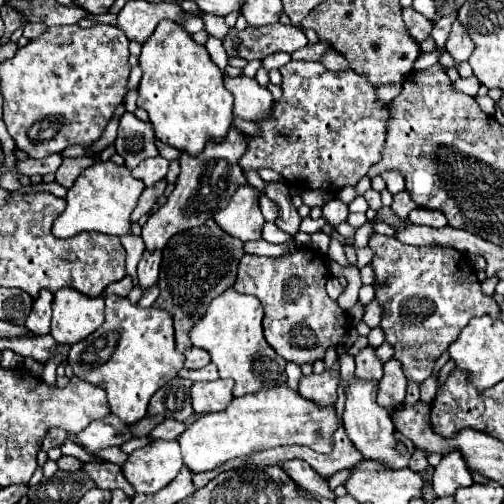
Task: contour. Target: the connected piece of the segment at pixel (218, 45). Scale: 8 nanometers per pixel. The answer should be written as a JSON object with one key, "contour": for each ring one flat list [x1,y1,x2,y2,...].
{"contour":[[208,36,208,40,206,40,206,50,208,50,208,54,210,54,210,58,218,64,218,68,226,68,228,66,228,58,226,58,226,52,224,52,224,46,222,46,222,40,218,40,218,38,214,38,214,36]]}

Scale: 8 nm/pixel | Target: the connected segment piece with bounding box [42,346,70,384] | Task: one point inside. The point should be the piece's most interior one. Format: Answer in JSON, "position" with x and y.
{"position":[49,376]}

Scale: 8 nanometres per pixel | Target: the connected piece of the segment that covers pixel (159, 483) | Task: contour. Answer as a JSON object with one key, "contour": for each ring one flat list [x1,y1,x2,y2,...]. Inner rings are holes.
{"contour":[[154,440,134,450,122,466,126,480,138,494,152,494,168,486,182,468,178,440]]}

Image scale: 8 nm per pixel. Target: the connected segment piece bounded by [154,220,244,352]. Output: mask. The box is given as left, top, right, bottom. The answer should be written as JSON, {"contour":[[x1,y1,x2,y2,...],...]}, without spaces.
{"contour":[[206,220,206,224,202,224,200,228,192,228,190,232,182,232,170,238,164,248,162,272,158,278,160,296,154,302,154,308,162,308,172,314,178,352,186,352,192,346,188,332,194,322,204,316,210,300,234,284,238,268,236,264,242,256,242,242,222,232,214,220]]}

